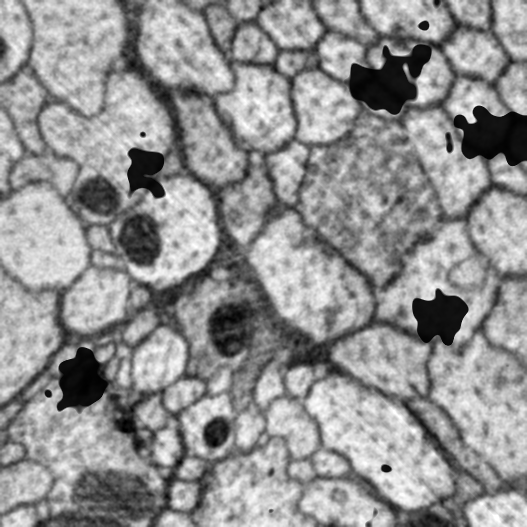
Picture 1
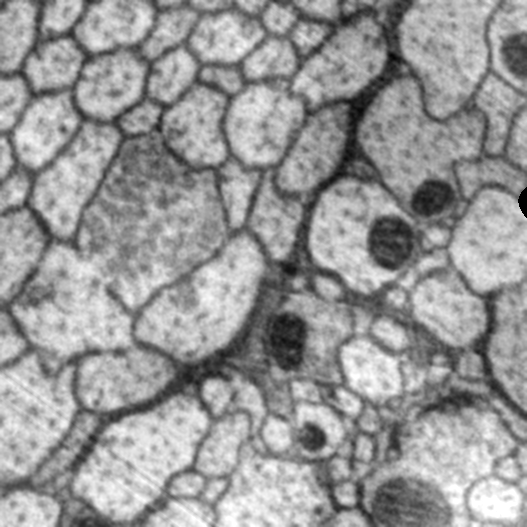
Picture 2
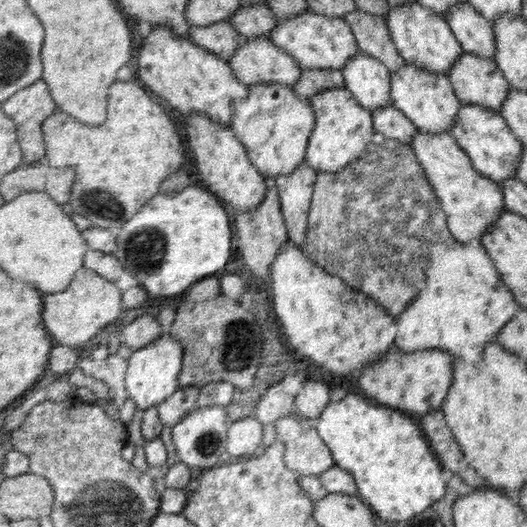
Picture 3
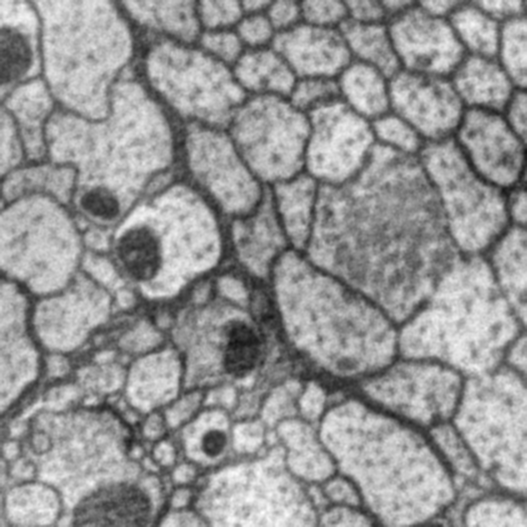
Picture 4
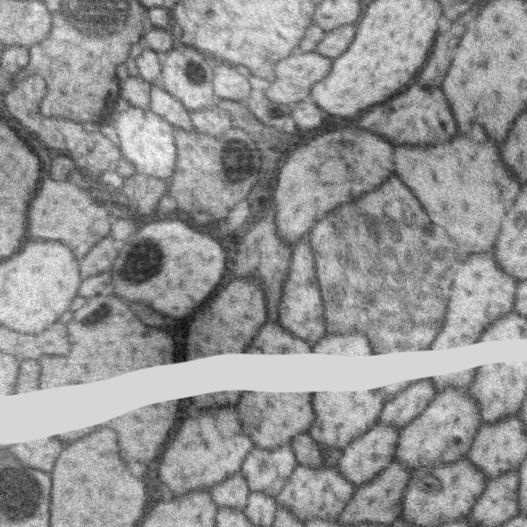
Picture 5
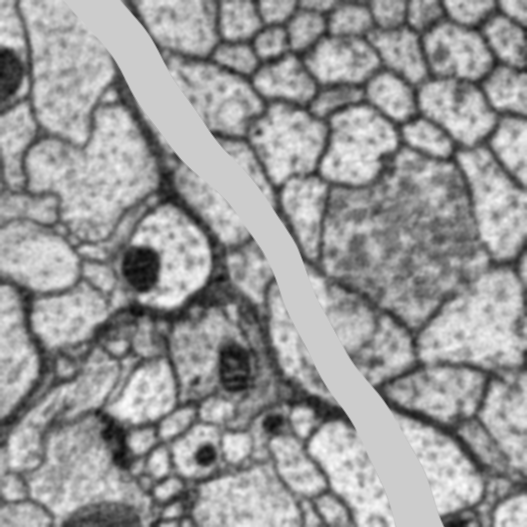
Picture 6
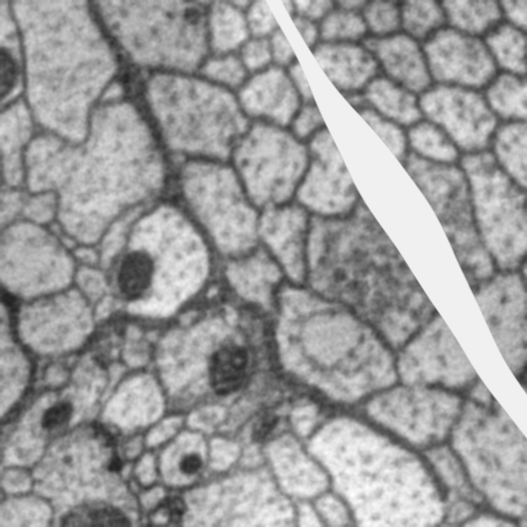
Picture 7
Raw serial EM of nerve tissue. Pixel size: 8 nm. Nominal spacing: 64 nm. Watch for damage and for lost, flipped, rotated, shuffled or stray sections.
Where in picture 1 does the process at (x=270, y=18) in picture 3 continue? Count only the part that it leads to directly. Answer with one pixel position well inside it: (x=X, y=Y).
(x=245, y=3)

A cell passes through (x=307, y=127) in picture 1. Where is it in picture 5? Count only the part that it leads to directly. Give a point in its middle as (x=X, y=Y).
(x=347, y=407)

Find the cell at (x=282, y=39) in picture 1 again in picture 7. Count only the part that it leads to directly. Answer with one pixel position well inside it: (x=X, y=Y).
(x=336, y=66)

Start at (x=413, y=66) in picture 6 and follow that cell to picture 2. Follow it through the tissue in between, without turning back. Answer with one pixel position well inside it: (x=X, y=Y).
(x=172, y=25)

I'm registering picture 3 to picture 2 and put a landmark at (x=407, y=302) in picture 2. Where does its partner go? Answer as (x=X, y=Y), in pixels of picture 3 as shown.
(x=125, y=299)

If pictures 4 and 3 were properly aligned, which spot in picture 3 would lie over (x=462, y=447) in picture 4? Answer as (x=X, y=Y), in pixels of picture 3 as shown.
(x=452, y=443)

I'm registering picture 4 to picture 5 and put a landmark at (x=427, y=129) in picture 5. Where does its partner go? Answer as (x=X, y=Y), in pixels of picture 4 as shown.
(x=436, y=385)

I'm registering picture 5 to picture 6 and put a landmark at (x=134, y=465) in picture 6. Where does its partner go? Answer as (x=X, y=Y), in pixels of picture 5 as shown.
(x=126, y=65)

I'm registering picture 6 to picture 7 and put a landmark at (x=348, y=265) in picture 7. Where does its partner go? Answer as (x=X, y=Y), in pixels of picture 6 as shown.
(x=371, y=248)

